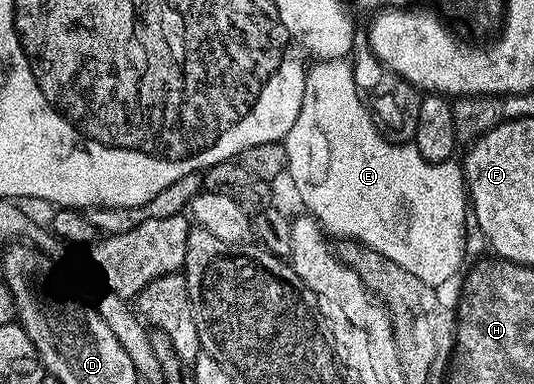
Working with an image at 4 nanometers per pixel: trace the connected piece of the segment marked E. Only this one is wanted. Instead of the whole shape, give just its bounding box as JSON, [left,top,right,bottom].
[283,58,467,288]

